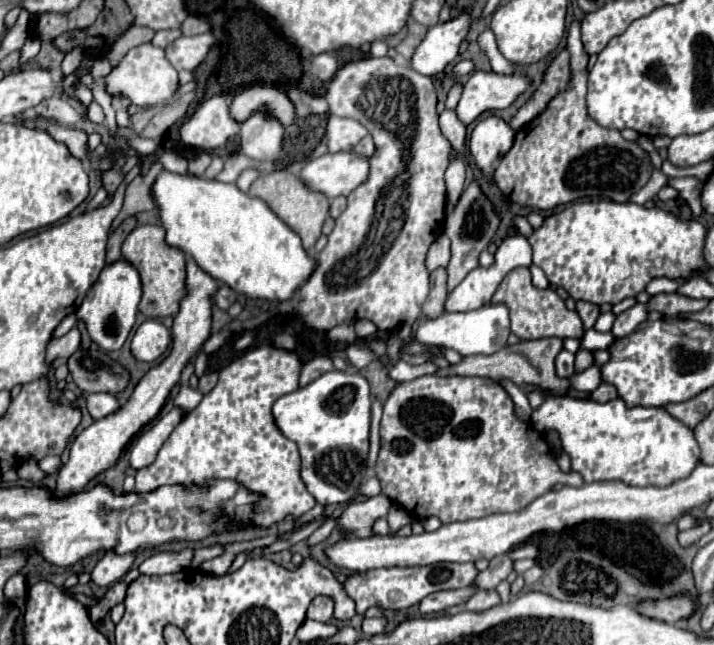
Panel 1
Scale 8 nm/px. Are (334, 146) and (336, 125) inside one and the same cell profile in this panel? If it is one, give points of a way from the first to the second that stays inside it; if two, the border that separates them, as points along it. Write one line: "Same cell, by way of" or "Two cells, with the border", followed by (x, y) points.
Same cell, by way of (336, 136)

